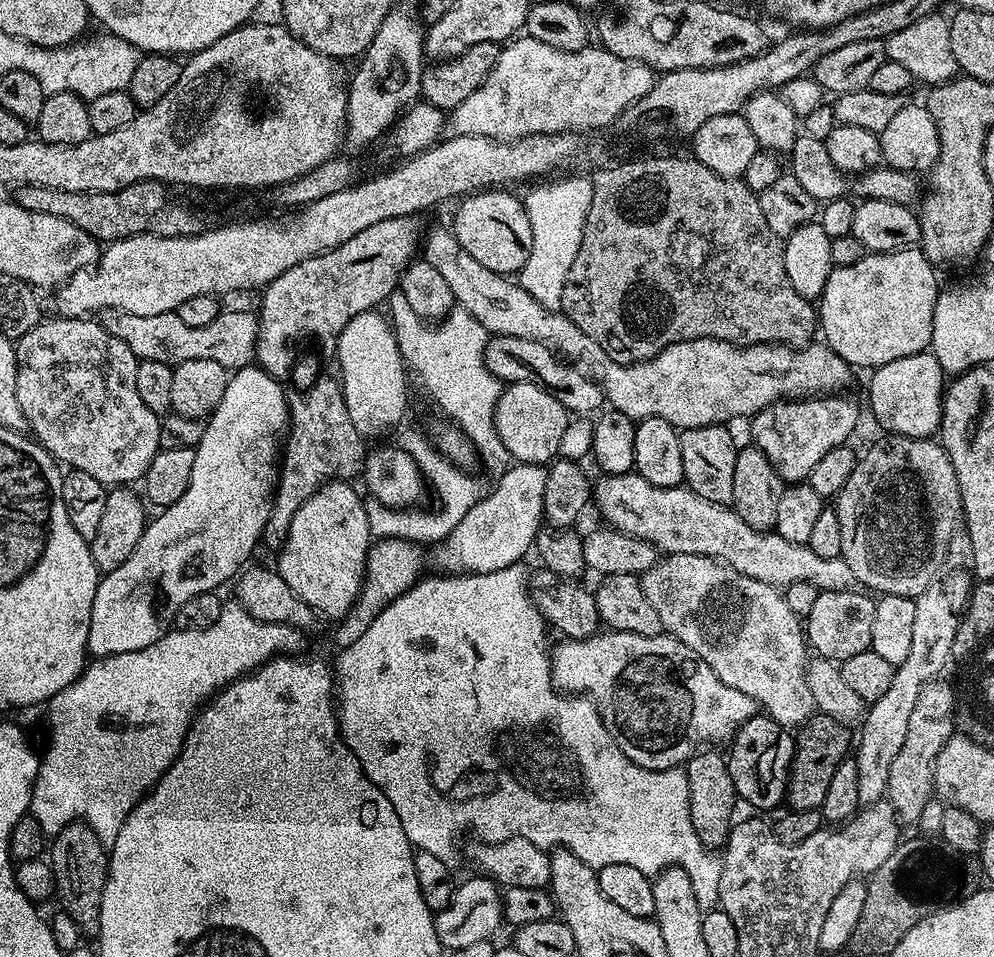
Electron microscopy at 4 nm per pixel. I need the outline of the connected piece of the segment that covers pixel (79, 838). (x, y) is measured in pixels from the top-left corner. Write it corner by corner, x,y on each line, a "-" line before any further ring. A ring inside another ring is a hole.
83,822
68,824
61,832
51,837
50,863
56,879
59,907
66,914
70,914
74,922
78,922
80,931
85,937
95,937
100,931
102,894
108,881
109,859
109,849
100,841
98,834
94,834
94,830
90,830
90,826

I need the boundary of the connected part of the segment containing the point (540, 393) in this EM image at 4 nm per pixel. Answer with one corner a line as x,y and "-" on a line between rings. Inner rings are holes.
518,382
501,391
493,422
505,453
513,456
513,461
525,466
544,466
560,456
559,446
570,423
570,413
542,386

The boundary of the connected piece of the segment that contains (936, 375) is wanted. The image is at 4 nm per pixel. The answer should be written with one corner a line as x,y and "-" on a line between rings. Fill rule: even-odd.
931,350
886,362
881,368
871,369
869,376
872,377
868,380
868,404
872,407
873,418
888,428
884,430
923,440
939,433
946,375

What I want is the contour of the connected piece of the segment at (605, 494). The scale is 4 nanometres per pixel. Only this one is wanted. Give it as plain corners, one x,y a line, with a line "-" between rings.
636,471
623,472
617,476
601,475
594,484
594,508
604,515
603,523
614,527
620,532
630,534
639,540
645,540
655,546
661,553
664,554
698,554
699,556
709,556
715,560
719,560
721,564
730,566
734,570
738,570
738,574
746,574
746,578
758,578
758,582
766,582
767,584
775,584
777,586
787,586
794,582
810,582
810,586
819,588
822,592
833,592
834,590
852,590
857,587
856,579
854,578
854,570
850,570
850,566
846,566
846,562
841,556
838,558
821,558
818,554
814,554
814,550
810,550
808,545
799,544
798,542
786,542
786,538
782,538
775,530
759,532
750,526
746,526
746,522
742,522
742,518
738,518
738,514
733,512
727,504
715,504
706,498
702,498
698,494
694,494
694,490
690,490
686,486
678,488
659,488
658,486
650,486
650,482
646,482
646,478
642,478

